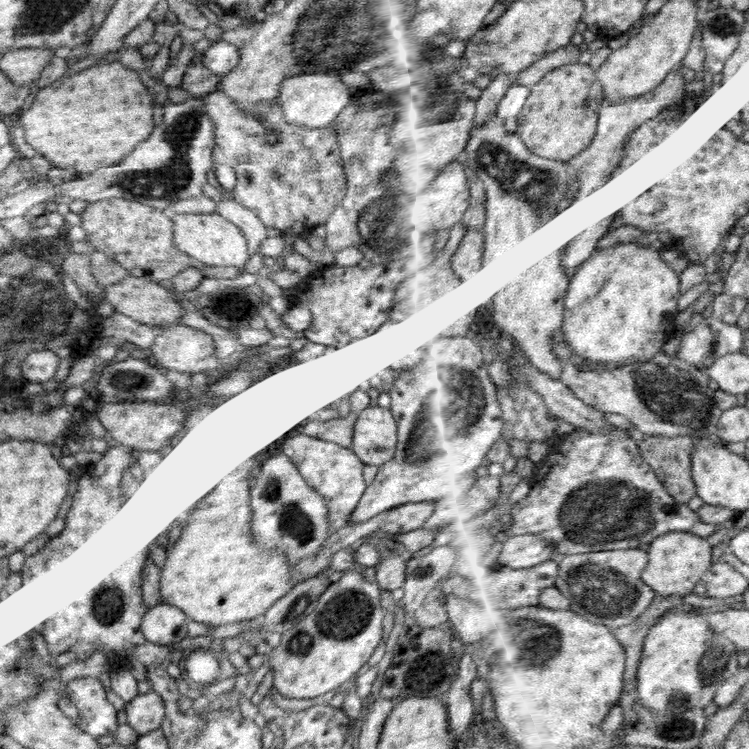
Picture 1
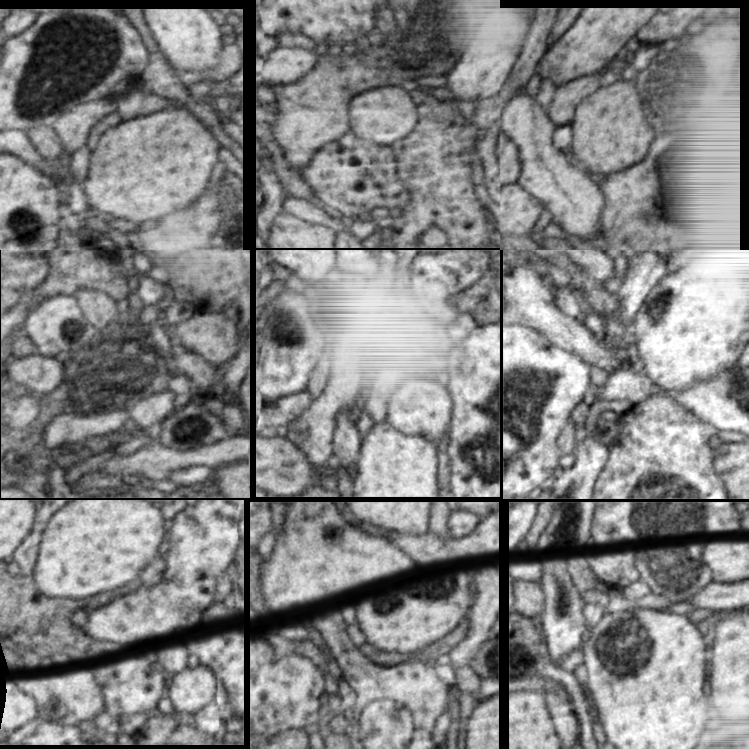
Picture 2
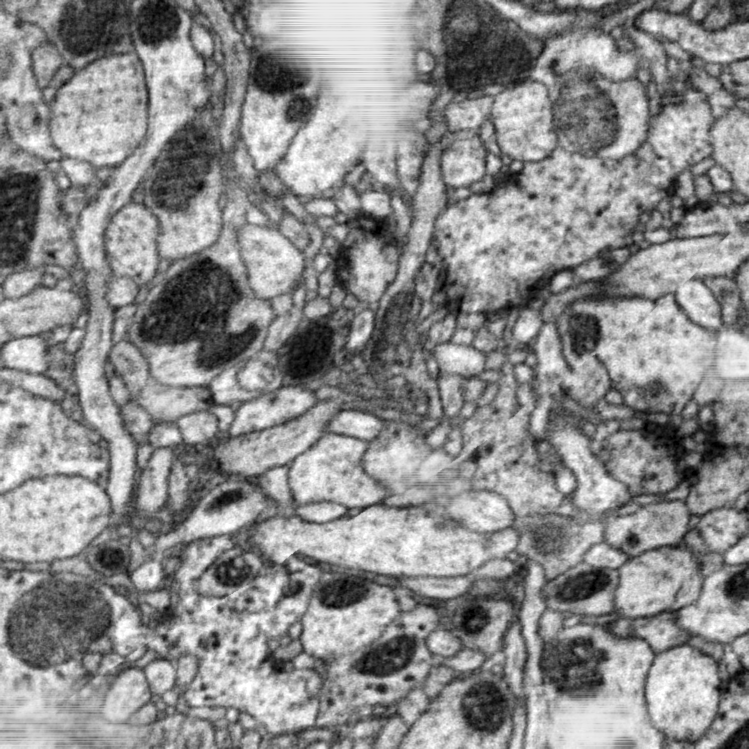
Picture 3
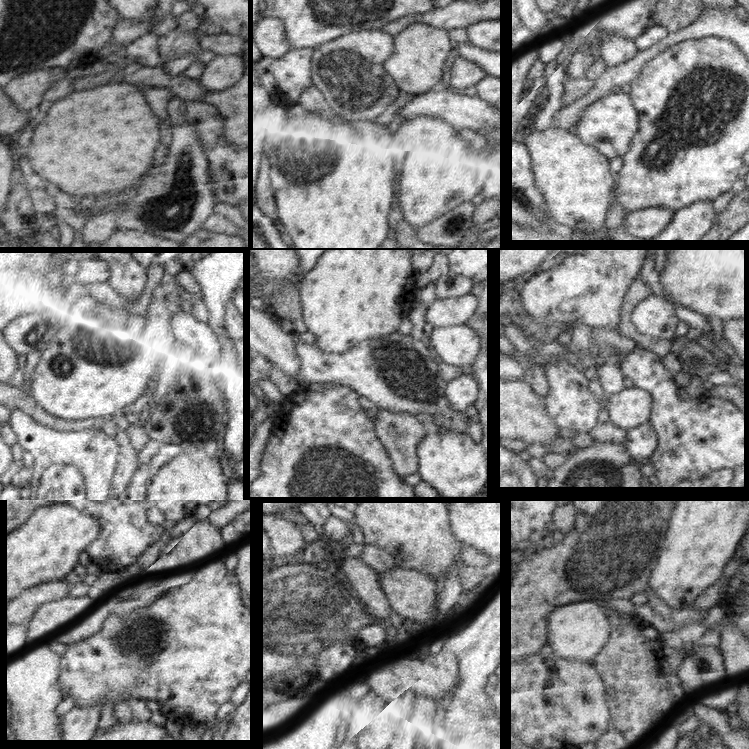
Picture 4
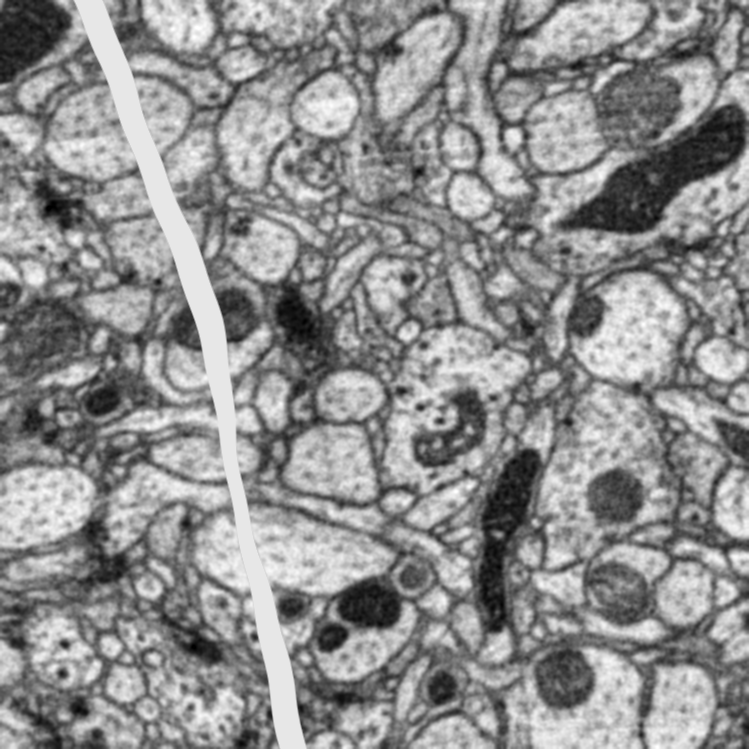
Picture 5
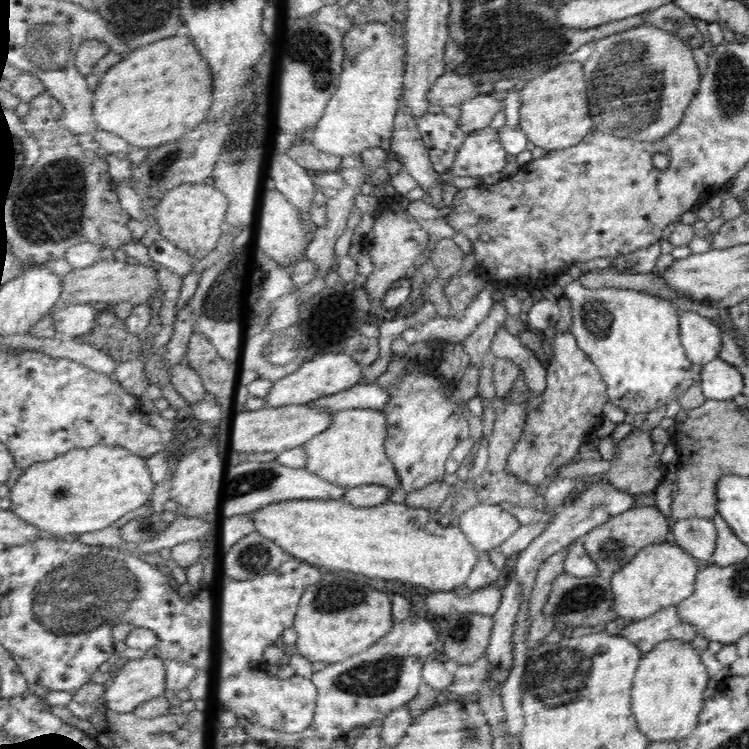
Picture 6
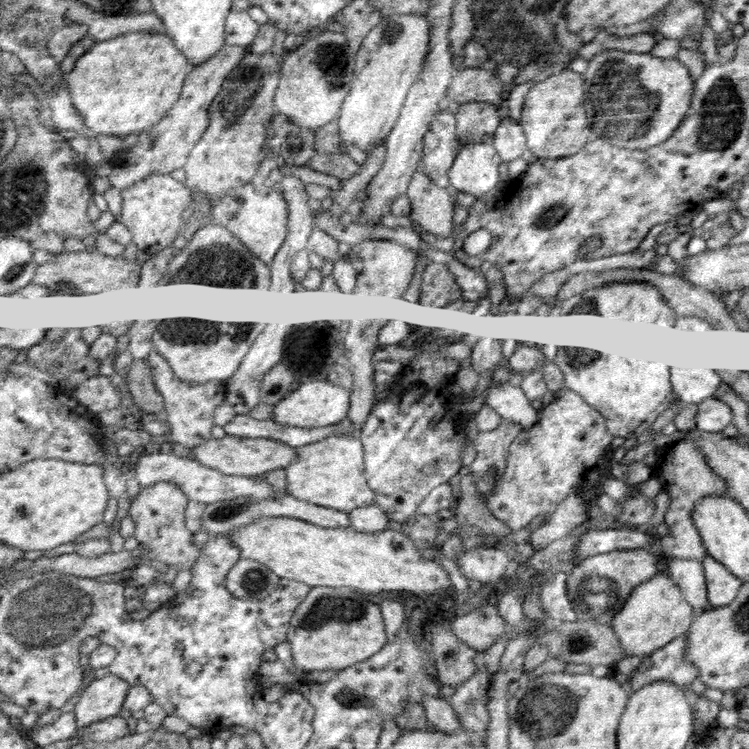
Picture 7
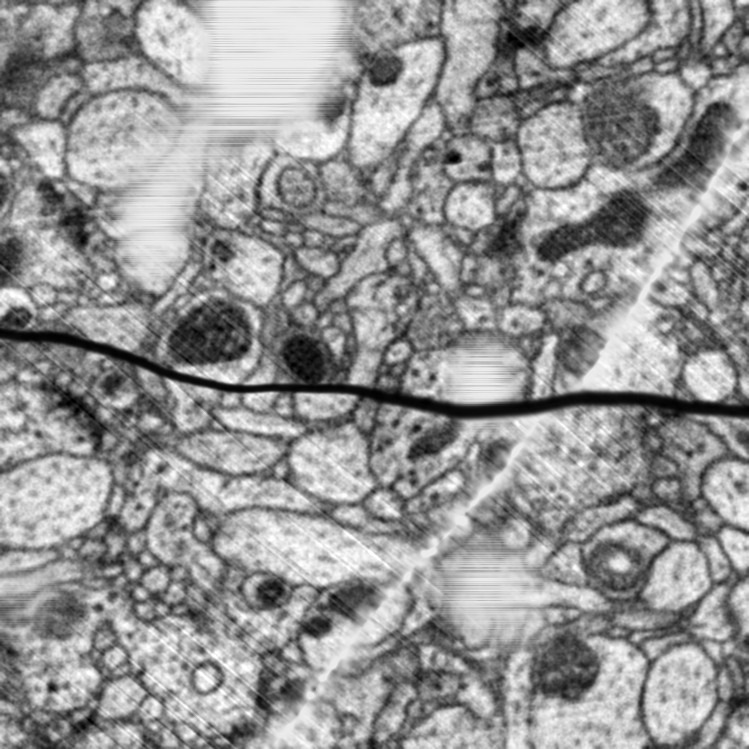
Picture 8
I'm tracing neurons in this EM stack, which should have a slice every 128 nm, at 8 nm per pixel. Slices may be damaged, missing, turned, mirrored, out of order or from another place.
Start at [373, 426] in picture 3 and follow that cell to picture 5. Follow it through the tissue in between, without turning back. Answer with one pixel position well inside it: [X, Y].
[145, 419]

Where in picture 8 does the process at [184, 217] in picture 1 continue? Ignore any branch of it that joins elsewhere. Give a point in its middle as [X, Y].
[253, 269]

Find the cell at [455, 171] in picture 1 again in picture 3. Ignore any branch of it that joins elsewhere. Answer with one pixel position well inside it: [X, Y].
[465, 164]

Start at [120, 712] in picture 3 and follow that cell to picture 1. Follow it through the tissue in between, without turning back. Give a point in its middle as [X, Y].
[148, 711]

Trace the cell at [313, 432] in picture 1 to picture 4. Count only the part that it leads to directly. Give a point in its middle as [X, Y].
[265, 336]

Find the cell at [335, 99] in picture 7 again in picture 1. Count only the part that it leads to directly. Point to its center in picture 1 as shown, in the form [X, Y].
[314, 101]

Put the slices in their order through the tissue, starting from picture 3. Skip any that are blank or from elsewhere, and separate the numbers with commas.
3, 6, 7, 8, 5, 2, 4, 1

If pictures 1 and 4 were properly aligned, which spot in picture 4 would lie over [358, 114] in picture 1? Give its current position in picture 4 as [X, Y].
[621, 645]

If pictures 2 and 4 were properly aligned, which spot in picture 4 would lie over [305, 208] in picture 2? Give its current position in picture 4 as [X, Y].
[229, 223]

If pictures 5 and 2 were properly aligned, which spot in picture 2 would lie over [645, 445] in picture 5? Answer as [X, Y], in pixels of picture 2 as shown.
[693, 452]

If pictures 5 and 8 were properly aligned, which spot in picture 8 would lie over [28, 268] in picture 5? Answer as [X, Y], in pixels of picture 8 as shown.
[32, 287]

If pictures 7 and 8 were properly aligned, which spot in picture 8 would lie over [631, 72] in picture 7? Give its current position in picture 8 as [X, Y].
[628, 95]

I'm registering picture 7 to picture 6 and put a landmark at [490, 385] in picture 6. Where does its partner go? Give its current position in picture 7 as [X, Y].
[477, 424]

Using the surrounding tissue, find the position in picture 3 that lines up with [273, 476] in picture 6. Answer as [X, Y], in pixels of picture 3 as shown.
[246, 497]

